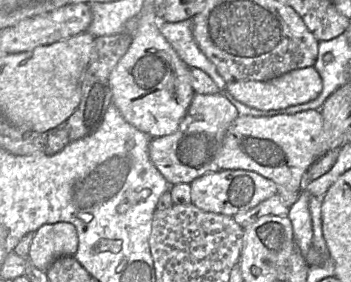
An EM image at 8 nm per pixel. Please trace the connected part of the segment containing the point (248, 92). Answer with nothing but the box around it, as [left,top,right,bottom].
[226,66,323,110]

